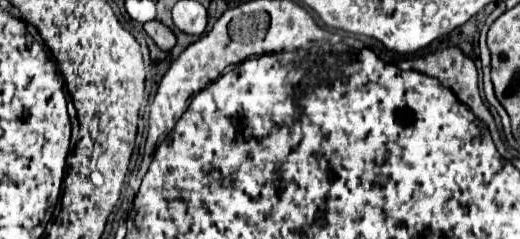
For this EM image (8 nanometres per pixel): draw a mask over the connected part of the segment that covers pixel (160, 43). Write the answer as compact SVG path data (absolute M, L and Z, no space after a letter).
M152 20L152 22L146 22L146 24L144 24L144 30L146 30L146 34L156 42L156 46L158 46L160 50L168 52L168 50L174 48L176 36L172 34L172 30L170 30L168 26L160 24L158 20Z

